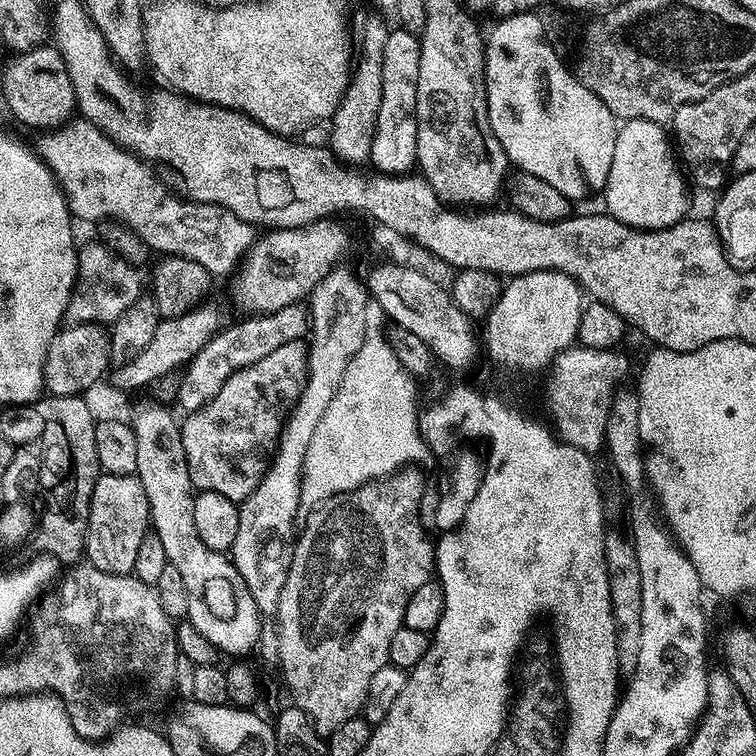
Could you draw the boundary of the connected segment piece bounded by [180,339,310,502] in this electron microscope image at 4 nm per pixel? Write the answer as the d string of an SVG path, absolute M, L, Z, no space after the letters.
M303 339L287 342L286 345L271 351L264 358L238 369L222 384L222 388L197 412L189 412L180 424L182 450L186 450L186 462L190 470L190 482L193 489L202 492L222 494L237 502L245 500L262 482L268 472L269 463L280 442L280 431L284 429L292 408L300 400L305 384L308 383L309 345Z

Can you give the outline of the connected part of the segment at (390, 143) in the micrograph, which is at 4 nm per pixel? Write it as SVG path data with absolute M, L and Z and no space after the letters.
M400 27L384 36L382 46L382 106L372 143L370 164L380 174L408 174L416 164L416 99L420 37Z

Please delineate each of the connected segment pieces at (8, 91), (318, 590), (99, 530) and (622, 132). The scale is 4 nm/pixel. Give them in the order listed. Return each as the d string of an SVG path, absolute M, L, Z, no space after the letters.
M56 46L34 48L31 52L23 53L22 60L24 64L12 64L4 72L4 100L8 103L9 110L28 128L51 130L68 123L77 111L76 95L70 82L68 67L58 48Z
M412 466L407 470L393 472L391 476L381 476L378 480L371 480L368 484L358 486L349 492L343 492L323 501L308 516L308 521L303 521L302 531L292 550L292 565L286 574L286 586L282 586L282 598L278 602L274 613L276 619L276 656L280 659L280 672L284 675L284 684L288 692L293 696L295 707L304 711L312 720L316 733L321 738L327 738L342 726L342 722L350 722L350 718L361 715L364 711L366 693L370 691L370 681L374 674L382 670L389 662L390 642L394 639L394 633L404 627L404 615L406 606L410 603L410 597L423 586L427 580L433 579L436 567L436 550L433 541L428 541L426 528L420 520L419 503L422 500L422 492L425 473L419 467Z
M105 472L97 477L96 485L91 485L90 499L86 504L86 560L98 570L126 576L132 571L134 558L138 558L138 546L142 546L150 532L146 490L142 490L142 482L136 475Z
M630 119L617 129L614 159L604 191L609 215L644 231L669 228L687 217L685 177L675 153L670 150L672 146L665 127L648 119Z

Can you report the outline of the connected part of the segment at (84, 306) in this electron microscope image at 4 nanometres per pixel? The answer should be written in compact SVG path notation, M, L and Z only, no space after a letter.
M105 244L79 245L76 253L76 284L72 288L72 297L64 311L63 323L99 324L112 326L124 311L131 308L142 295L137 265L127 264L118 258Z

